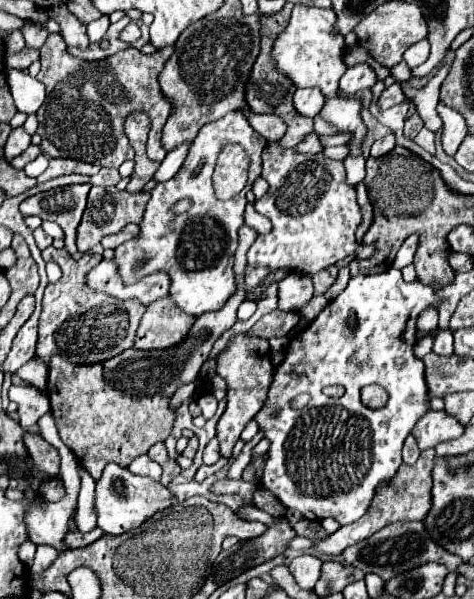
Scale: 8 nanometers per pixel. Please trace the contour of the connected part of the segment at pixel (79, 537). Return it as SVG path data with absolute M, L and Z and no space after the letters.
M95 527L89 533L79 533L79 531L71 531L71 535L67 535L67 547L75 549L75 547L87 547L93 541L97 541L103 535L103 531L99 527Z

